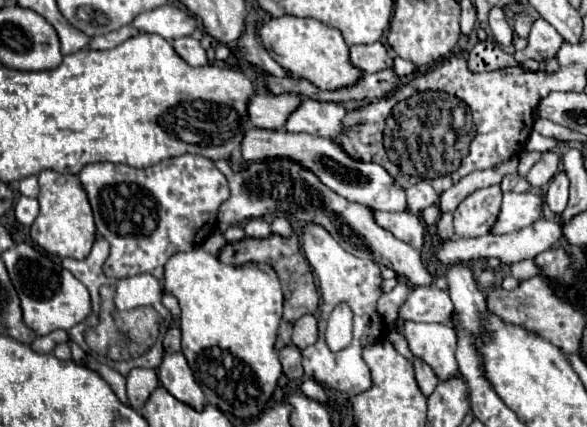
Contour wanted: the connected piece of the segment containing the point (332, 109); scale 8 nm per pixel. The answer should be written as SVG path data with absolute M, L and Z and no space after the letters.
M301 98L299 106L289 114L285 128L289 132L309 132L323 138L335 138L343 132L343 116L347 110L335 102L319 102Z

